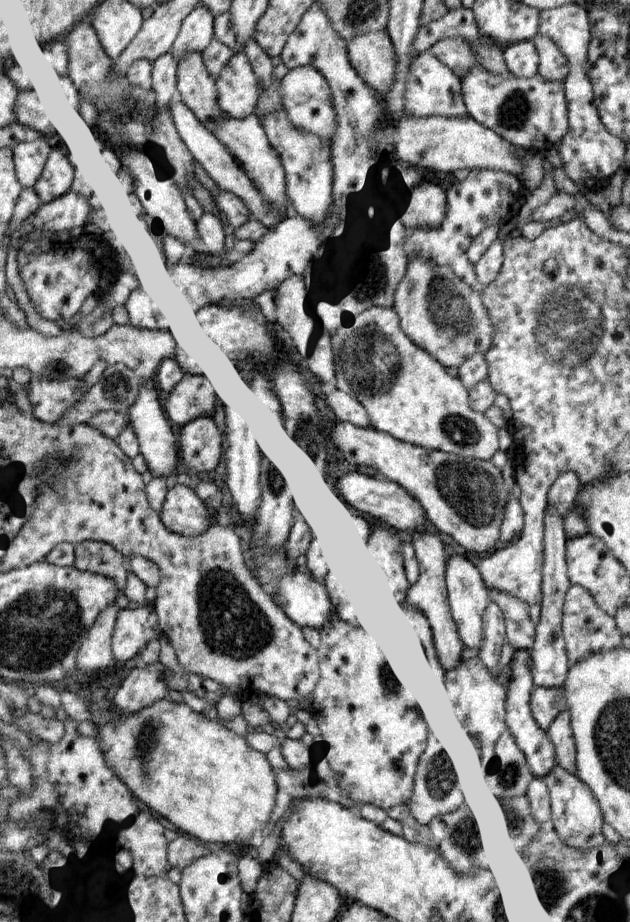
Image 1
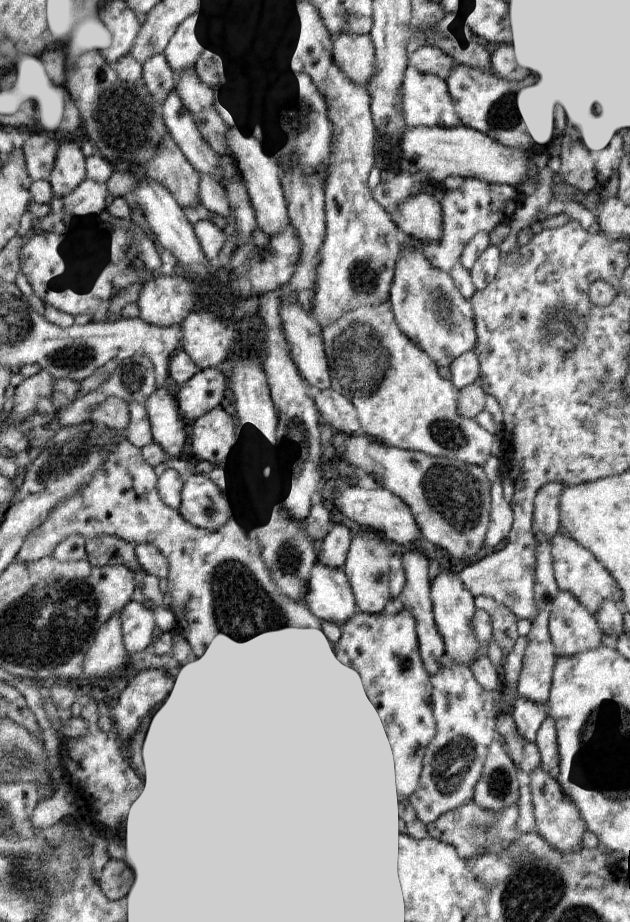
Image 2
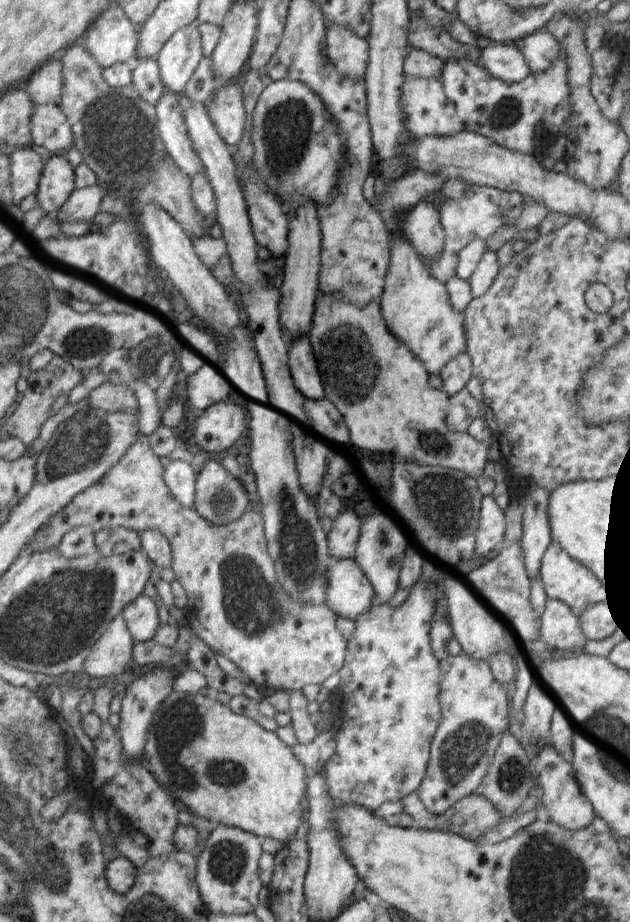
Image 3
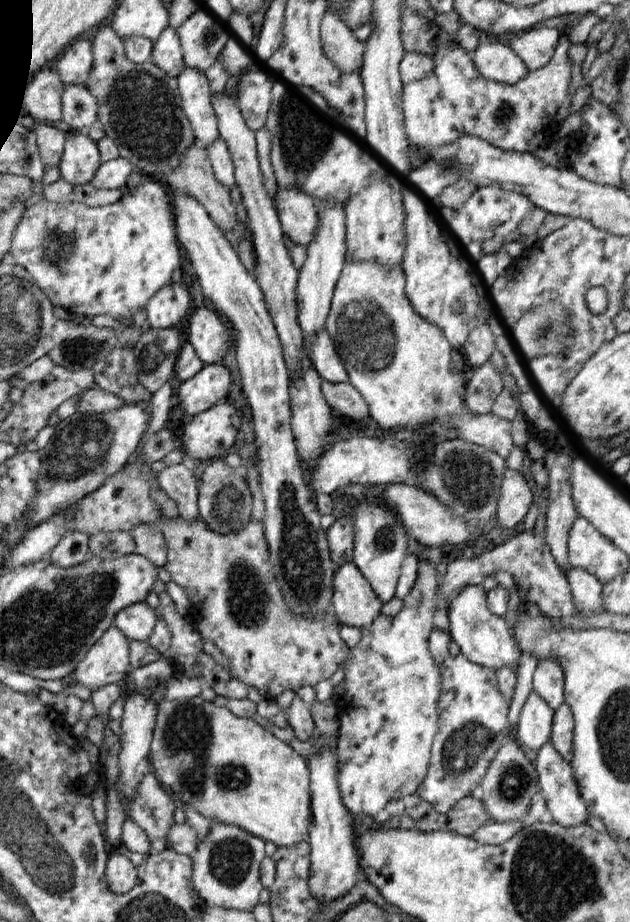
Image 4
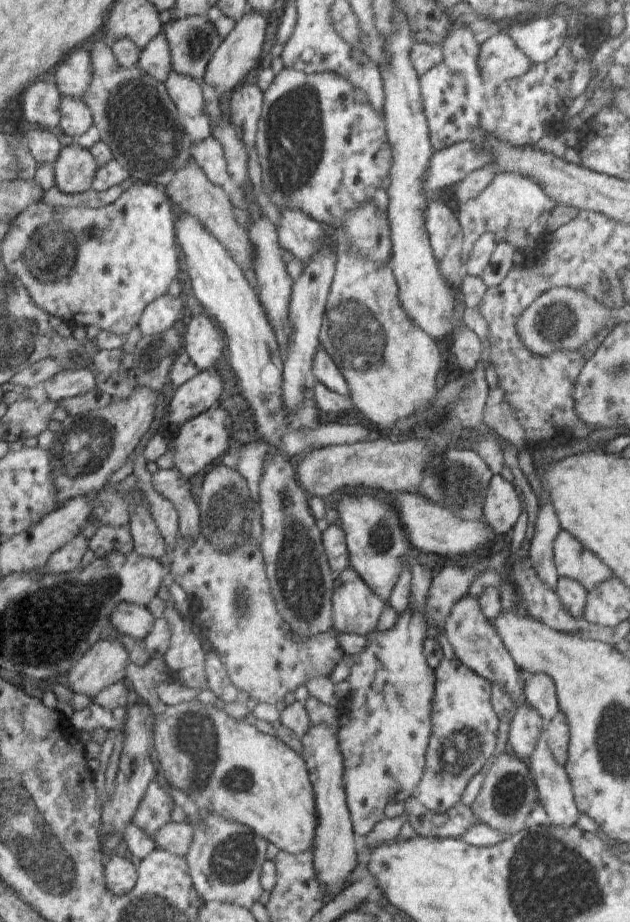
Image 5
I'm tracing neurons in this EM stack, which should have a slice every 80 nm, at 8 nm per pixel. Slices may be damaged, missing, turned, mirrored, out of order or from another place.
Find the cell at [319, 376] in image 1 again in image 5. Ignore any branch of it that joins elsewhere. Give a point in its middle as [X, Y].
[324, 369]

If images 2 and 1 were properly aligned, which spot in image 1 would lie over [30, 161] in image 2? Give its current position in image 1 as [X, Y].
[19, 167]

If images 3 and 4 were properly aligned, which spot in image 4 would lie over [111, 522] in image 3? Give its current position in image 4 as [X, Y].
[105, 529]

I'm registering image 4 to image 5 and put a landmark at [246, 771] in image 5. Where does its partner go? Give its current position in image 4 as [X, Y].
[249, 768]

